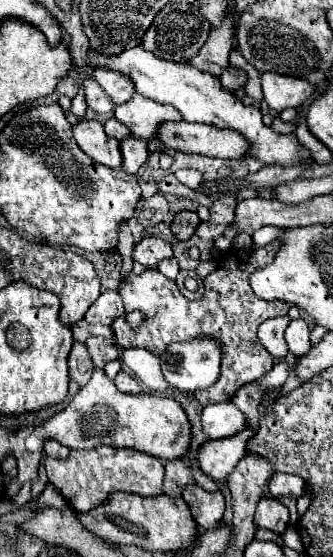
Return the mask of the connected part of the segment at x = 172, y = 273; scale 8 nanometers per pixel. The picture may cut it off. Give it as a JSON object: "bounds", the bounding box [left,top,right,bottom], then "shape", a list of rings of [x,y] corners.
{"bounds":[158,257,180,279],"shape":[[[170,257],[170,259],[164,259],[158,263],[158,271],[162,275],[166,275],[168,279],[176,279],[178,277],[178,271],[180,271],[180,265],[176,261],[176,257]]]}

